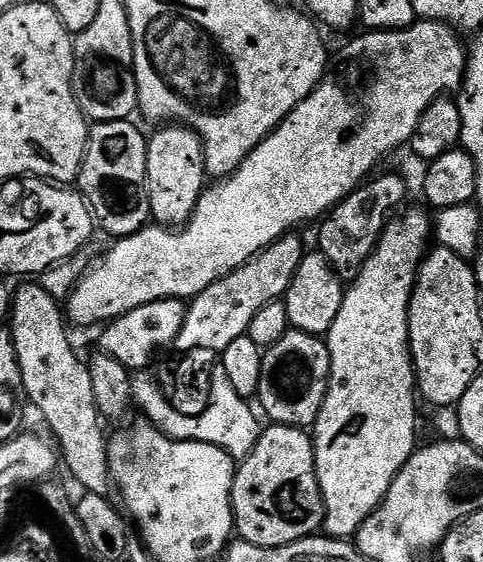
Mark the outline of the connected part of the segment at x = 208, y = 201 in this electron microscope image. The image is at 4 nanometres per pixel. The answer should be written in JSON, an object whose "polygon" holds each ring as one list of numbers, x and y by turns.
{"polygon":[[417,21,413,26,405,27,402,31,369,31,361,33,358,39,353,39,337,56,328,60,325,68,325,76,321,79,321,84,309,96,305,98,292,113,284,119,272,133,254,149,251,154,239,164,236,169,223,179,218,179,212,185,206,186,202,191,195,213,189,218,188,223,183,227,170,229,160,225,146,225,134,235,127,235,116,240,117,243,110,251,105,251,101,256,94,258,89,266,81,272,81,277,69,292,67,300,67,319,70,324,78,323,81,327,93,327,104,325,111,319,117,319,120,315,125,315,131,309,139,309,139,305,147,305,151,301,160,299,184,299,192,301,203,289,210,287,215,281,219,281,230,271,239,269,250,259,255,258,260,251,270,247,277,239,290,234,300,223,309,223,320,220,329,214,342,199,346,199,352,191,357,190,362,183,366,182,374,174,373,169,380,159,385,159,396,147,401,147,410,142,415,132,417,132,417,122,419,117,437,99,448,96,460,88,465,77,465,61,467,58,467,47,462,36,458,35,452,27,446,23,434,23,432,21]]}

